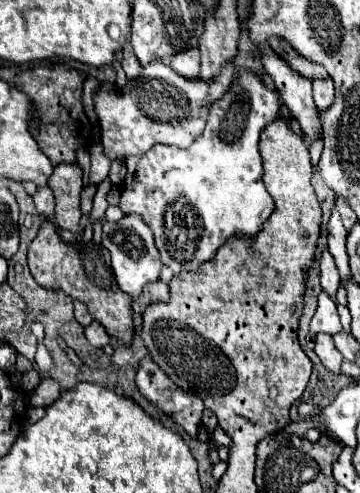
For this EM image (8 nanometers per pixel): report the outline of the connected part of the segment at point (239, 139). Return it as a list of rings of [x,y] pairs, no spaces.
[[[238,70],[222,98],[210,104],[206,128],[192,146],[180,150],[156,144],[142,156],[126,158],[128,174],[118,206],[124,214],[136,214],[150,226],[160,260],[174,274],[198,270],[230,236],[252,238],[268,220],[274,202],[262,182],[258,140],[260,132],[278,118],[304,138],[300,122],[284,112],[278,90],[268,88],[254,70]]]

